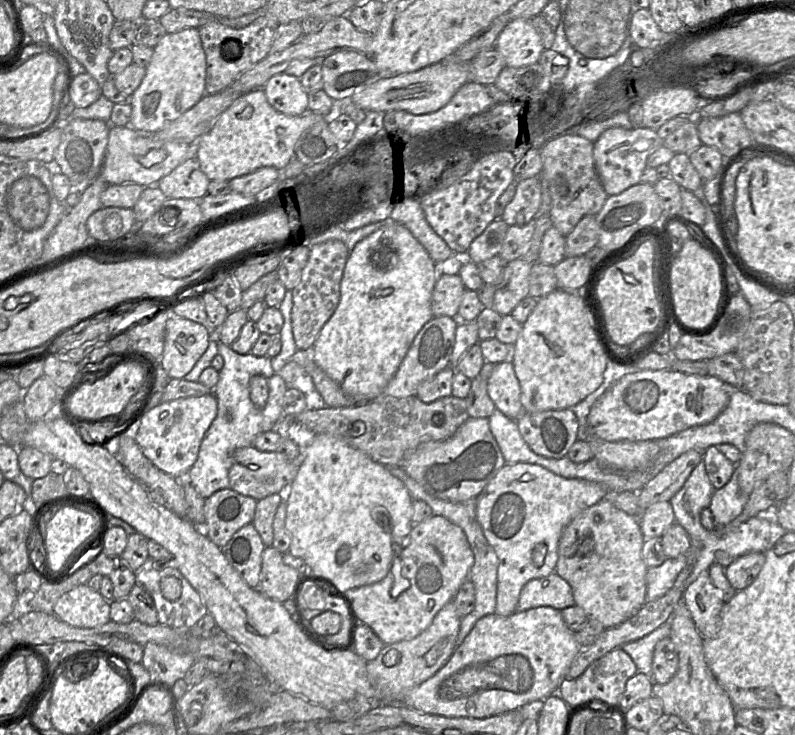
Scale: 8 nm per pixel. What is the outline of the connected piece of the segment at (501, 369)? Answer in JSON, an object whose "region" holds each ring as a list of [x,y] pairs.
{"region":[[[512,362],[496,364],[487,380],[487,389],[496,409],[510,419],[518,420],[528,413],[521,403],[521,387]]]}

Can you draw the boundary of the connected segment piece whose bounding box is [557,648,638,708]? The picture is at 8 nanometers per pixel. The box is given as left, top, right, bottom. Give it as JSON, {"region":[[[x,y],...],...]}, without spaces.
{"region":[[[617,648],[590,664],[586,670],[575,679],[565,679],[559,686],[557,694],[572,708],[598,699],[611,705],[619,702],[625,690],[627,681],[638,673],[631,656]]]}

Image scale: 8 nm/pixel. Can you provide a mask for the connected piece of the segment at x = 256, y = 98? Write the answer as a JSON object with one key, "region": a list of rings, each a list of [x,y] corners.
{"region":[[[263,88],[254,89],[240,95],[214,122],[193,146],[201,171],[210,181],[230,181],[236,177],[250,174],[262,167],[283,170],[295,157],[295,147],[301,135],[320,120],[329,119],[307,110],[301,116],[287,116],[276,111],[267,101]]]}

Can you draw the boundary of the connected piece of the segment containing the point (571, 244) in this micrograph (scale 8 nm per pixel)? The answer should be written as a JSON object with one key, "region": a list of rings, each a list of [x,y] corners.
{"region":[[[595,215],[584,216],[566,236],[565,257],[585,255],[598,244],[598,225]]]}

